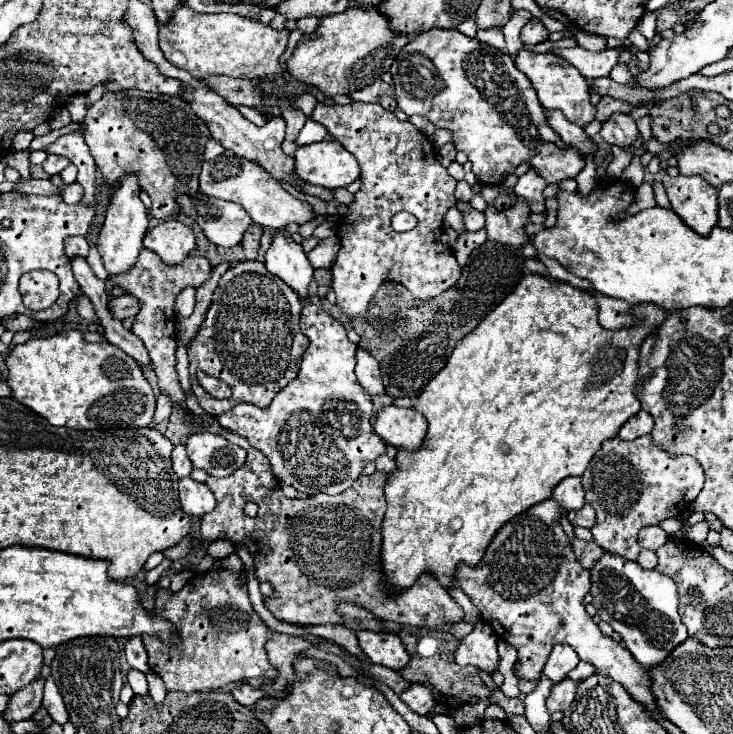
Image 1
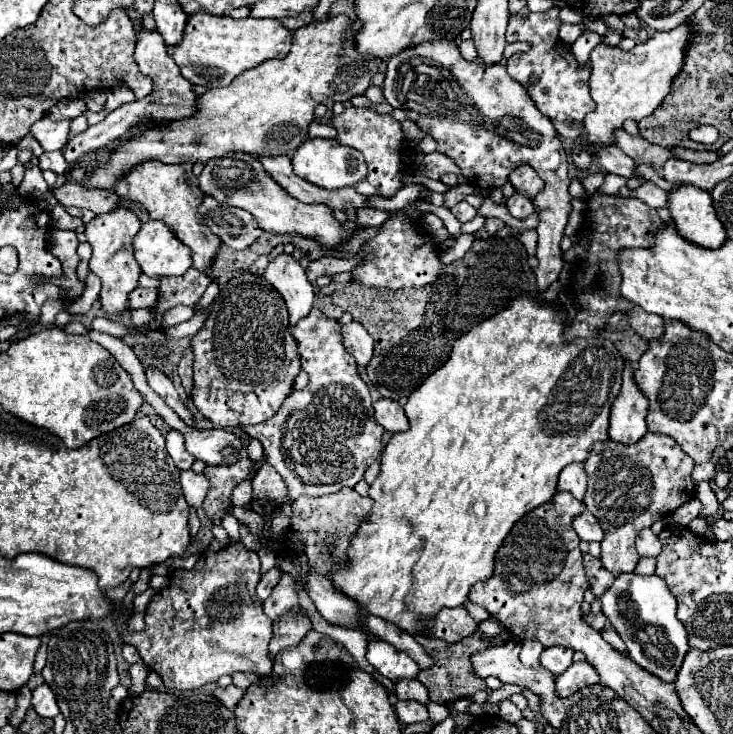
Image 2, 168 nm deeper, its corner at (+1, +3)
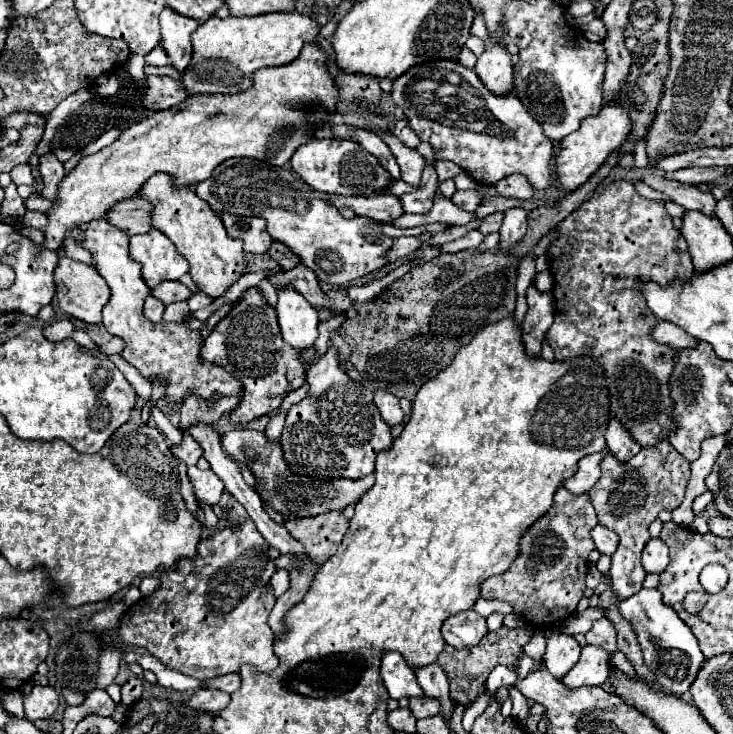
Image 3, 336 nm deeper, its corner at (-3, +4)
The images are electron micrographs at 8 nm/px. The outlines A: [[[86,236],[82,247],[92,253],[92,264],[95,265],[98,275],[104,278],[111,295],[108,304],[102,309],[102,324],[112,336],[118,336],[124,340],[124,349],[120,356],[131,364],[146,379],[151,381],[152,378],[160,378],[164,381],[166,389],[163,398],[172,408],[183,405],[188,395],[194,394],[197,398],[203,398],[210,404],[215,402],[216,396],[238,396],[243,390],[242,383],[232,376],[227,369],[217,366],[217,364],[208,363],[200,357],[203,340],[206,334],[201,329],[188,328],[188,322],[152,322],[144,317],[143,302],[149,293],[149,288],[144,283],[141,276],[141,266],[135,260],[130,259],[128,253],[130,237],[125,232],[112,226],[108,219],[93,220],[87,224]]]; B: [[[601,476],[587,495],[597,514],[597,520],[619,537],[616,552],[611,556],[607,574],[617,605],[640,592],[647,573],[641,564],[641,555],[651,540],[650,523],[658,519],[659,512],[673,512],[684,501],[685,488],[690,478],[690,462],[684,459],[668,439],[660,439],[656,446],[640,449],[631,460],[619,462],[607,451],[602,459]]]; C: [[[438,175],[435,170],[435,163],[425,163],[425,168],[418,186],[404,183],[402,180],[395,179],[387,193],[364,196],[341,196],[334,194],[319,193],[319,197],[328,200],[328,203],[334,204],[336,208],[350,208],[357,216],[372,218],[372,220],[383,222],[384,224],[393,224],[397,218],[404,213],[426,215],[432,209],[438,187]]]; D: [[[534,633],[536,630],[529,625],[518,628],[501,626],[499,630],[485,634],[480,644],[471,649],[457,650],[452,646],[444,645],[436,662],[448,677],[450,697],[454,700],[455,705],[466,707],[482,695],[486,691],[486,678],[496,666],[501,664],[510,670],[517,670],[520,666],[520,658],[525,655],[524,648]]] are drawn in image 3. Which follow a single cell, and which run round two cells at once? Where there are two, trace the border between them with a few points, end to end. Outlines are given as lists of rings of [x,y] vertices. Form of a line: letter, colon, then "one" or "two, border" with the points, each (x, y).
A: one
B: one
C: two, border (386, 193), (394, 193), (402, 203), (405, 212)
D: one

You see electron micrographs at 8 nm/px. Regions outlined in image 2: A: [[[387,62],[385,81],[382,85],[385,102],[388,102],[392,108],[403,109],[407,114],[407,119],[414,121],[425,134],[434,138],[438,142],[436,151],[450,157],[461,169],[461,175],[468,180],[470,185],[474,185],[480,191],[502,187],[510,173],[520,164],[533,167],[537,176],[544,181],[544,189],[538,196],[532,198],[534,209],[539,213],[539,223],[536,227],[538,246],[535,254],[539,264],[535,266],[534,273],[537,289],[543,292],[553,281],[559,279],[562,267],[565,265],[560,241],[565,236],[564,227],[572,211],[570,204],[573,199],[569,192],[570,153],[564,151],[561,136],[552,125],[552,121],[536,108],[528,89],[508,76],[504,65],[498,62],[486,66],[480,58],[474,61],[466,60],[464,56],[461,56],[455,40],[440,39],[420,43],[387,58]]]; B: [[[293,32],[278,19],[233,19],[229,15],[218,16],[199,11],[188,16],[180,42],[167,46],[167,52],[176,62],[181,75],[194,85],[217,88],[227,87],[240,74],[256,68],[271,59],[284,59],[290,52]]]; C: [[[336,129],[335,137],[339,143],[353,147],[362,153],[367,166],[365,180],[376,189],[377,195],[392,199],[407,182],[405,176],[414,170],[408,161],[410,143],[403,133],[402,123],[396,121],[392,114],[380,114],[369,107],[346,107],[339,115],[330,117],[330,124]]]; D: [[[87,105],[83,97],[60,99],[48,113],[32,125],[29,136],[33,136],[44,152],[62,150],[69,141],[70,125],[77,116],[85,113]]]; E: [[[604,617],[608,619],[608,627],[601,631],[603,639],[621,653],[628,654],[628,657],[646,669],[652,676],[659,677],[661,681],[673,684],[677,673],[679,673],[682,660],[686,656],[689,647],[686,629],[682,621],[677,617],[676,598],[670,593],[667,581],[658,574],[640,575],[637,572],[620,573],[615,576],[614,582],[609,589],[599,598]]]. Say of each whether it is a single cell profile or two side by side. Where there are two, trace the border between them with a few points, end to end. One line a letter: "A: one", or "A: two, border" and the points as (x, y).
A: one
B: one
C: one
D: two, border (45, 116), (51, 120), (72, 119)
E: two, border (608, 626), (611, 626), (616, 631), (625, 645), (626, 652)

